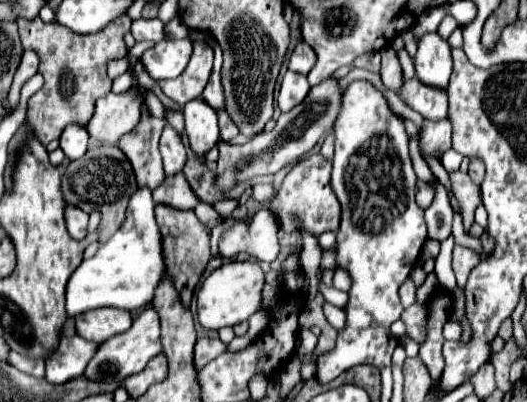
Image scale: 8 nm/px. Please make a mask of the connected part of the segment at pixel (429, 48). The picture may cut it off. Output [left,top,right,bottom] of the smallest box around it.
[415,33,453,91]

